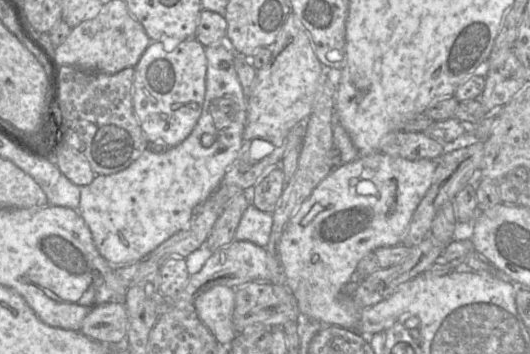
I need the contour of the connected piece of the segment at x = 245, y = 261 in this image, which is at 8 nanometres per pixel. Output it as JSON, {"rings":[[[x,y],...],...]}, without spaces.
{"rings":[[[233,240],[228,245],[220,247],[212,252],[199,271],[191,274],[184,288],[174,297],[165,297],[169,308],[186,309],[194,306],[192,300],[201,292],[216,286],[224,285],[235,287],[258,279],[269,279],[282,273],[280,255],[278,259],[272,257],[264,247],[250,241]]]}

